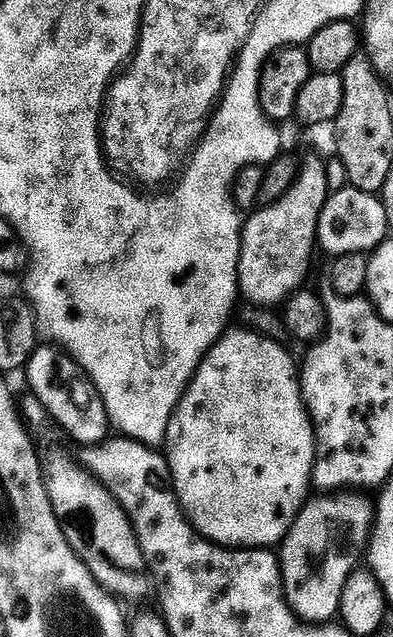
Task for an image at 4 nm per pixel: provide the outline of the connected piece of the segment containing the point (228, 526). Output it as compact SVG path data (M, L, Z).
M254 330L247 332L226 331L225 335L213 345L213 349L205 355L197 372L193 375L193 381L185 390L185 395L177 403L173 417L169 423L169 429L165 435L163 445L164 455L169 461L169 475L173 482L173 491L177 493L177 499L181 501L182 509L189 518L190 524L207 540L234 550L242 548L264 548L280 545L289 527L295 522L311 496L313 483L313 465L317 458L317 441L313 439L313 422L309 418L309 412L305 408L305 399L301 397L301 382L299 379L298 365L293 365L289 352L284 343L277 343Z

